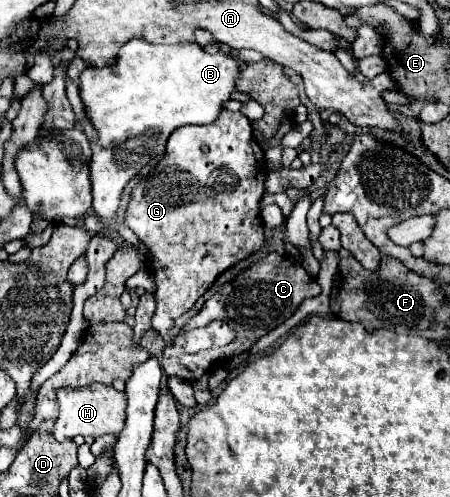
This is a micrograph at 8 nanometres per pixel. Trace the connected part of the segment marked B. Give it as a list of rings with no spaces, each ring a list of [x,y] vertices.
[[[146,39],[128,41],[114,67],[88,67],[80,75],[80,95],[92,125],[98,131],[98,141],[92,143],[90,179],[94,191],[94,211],[98,217],[116,219],[120,209],[120,197],[128,181],[156,155],[164,153],[170,133],[186,123],[208,125],[214,123],[224,109],[224,103],[236,93],[240,79],[240,59],[234,59],[232,49],[220,47],[216,53],[208,53],[202,45],[188,41],[176,45],[154,45]]]

